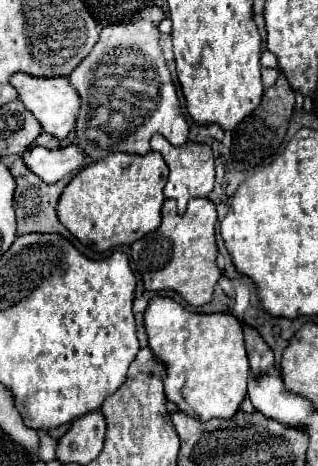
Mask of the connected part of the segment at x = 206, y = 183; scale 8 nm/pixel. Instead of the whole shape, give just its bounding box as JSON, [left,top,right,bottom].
[151,135,215,213]

